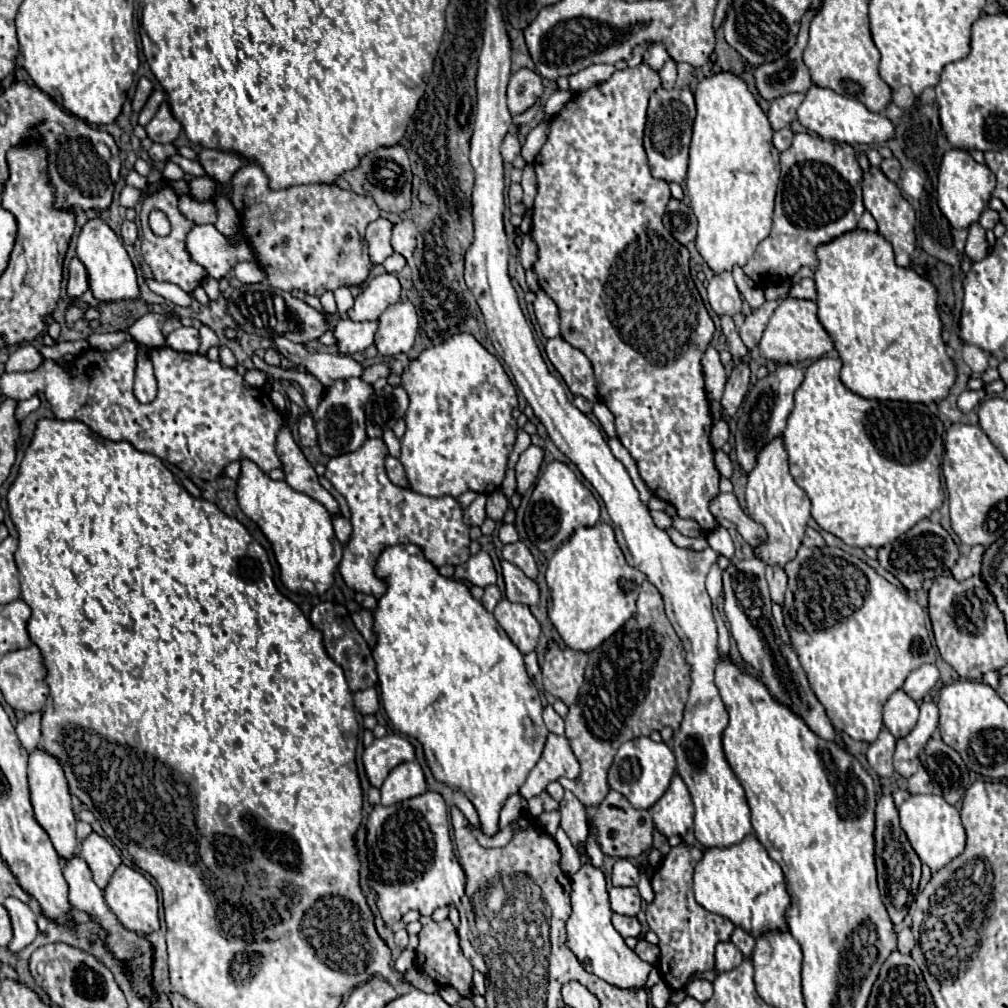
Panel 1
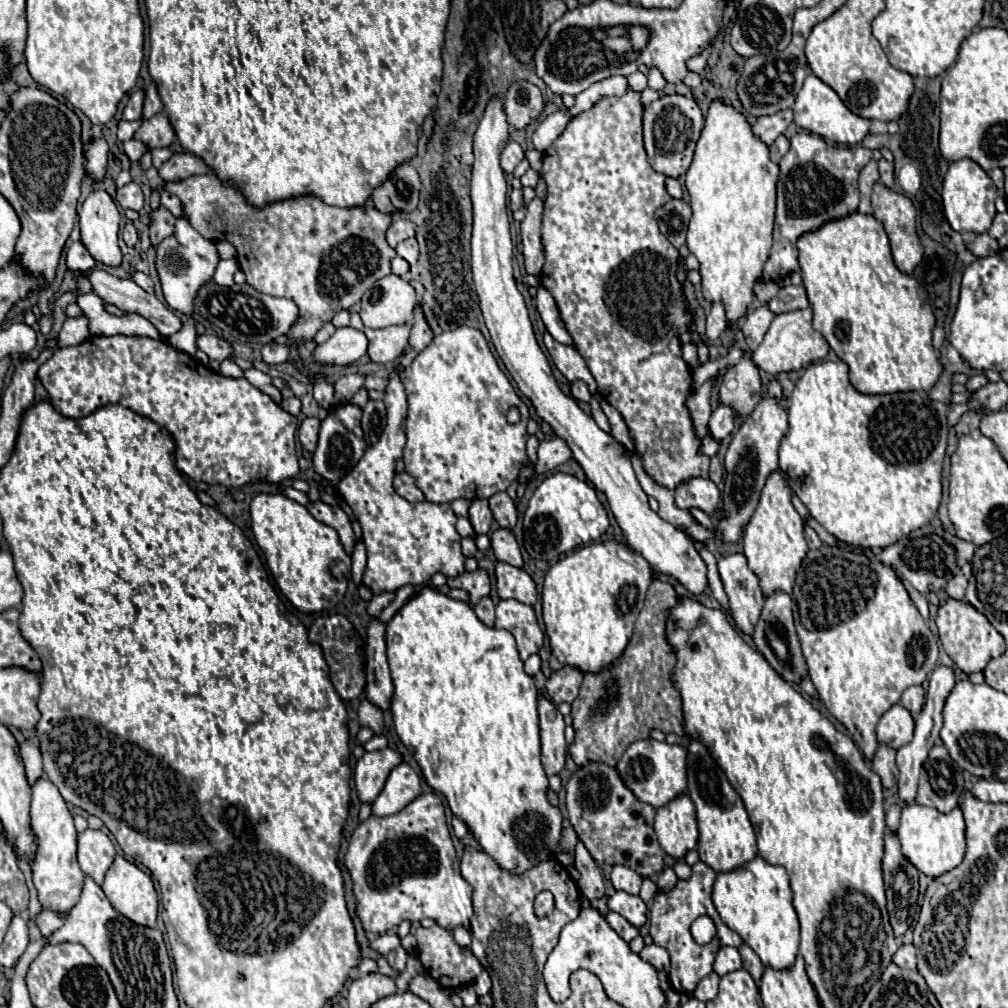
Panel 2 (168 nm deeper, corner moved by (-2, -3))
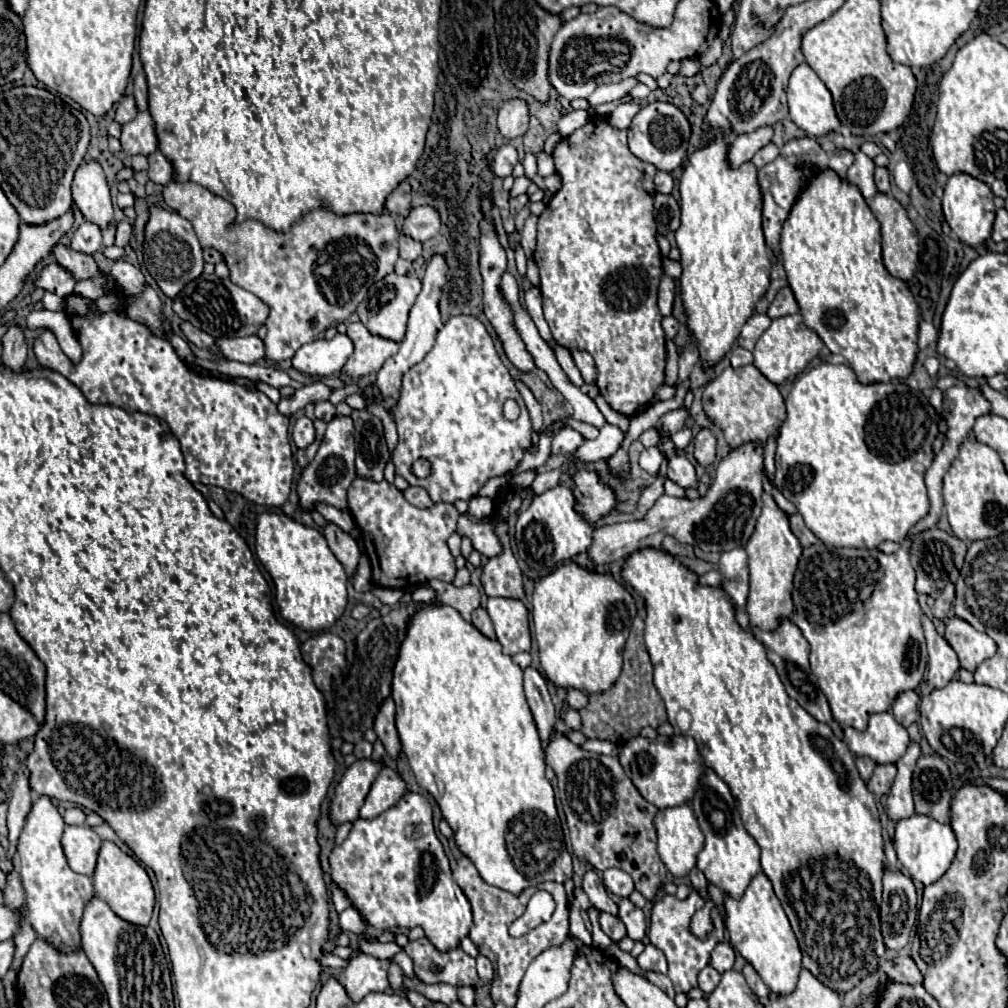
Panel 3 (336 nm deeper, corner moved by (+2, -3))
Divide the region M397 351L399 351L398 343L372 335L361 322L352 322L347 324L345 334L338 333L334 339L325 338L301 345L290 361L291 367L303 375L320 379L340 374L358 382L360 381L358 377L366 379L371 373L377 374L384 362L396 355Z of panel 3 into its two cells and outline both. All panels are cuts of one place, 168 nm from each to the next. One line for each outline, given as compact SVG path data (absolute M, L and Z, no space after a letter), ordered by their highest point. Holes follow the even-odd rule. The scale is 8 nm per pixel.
M361 322L347 324L345 334L352 341L354 352L339 374L355 382L360 381L358 377L366 379L371 373L377 374L384 362L399 351L398 343L372 335Z
M338 333L334 339L320 339L297 348L291 367L303 375L316 379L338 375L350 355L354 352L348 335Z

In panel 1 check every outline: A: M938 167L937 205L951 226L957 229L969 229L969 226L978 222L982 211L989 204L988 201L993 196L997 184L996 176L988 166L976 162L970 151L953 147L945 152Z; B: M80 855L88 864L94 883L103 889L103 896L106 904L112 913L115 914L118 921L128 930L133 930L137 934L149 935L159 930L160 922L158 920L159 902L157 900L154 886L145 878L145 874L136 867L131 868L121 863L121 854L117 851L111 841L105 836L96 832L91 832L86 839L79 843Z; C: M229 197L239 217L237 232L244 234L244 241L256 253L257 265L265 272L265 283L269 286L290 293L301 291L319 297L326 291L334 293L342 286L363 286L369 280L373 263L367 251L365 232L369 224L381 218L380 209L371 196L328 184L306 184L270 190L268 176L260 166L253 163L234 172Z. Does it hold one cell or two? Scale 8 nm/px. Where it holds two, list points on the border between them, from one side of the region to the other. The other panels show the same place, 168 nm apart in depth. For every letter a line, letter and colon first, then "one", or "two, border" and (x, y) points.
A: one
B: two, border (120, 862), (110, 876), (103, 889)
C: one

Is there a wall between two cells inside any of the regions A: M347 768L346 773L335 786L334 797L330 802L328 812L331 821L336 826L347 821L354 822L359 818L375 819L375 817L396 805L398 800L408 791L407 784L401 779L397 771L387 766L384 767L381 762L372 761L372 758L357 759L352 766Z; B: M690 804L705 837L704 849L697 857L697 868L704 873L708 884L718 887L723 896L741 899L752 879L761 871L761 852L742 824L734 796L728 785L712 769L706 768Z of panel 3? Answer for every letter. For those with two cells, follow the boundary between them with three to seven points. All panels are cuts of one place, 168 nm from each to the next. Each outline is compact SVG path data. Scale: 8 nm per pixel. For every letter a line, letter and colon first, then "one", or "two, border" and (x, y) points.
A: two, border (382, 765), (359, 808), (359, 817)
B: one

